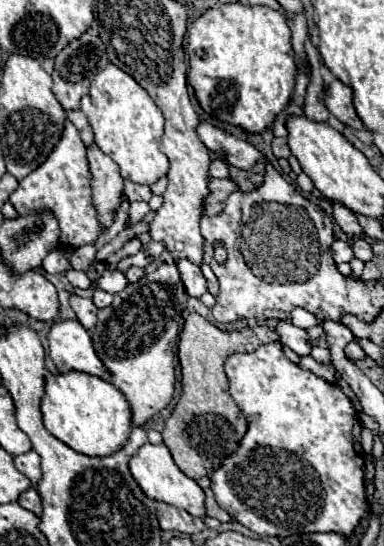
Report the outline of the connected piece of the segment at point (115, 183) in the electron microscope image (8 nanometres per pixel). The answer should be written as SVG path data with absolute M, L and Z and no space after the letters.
M96 145L88 149L88 163L92 173L92 199L96 203L96 215L102 231L108 231L116 219L118 207L124 201L124 179L120 177L118 165Z

